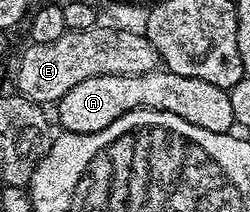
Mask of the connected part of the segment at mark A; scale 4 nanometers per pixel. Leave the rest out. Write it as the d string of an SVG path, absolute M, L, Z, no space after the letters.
M157 69L150 73L142 73L134 77L107 75L106 77L89 77L86 81L78 81L74 89L70 89L55 104L54 115L60 118L61 128L74 133L94 133L98 129L106 129L110 121L122 117L126 110L124 99L133 108L148 107L152 111L169 111L175 115L192 113L196 102L212 103L212 116L199 120L202 129L210 129L214 133L228 133L234 124L231 114L226 113L226 92L221 87L209 83L199 83L194 77L182 77L167 69Z

